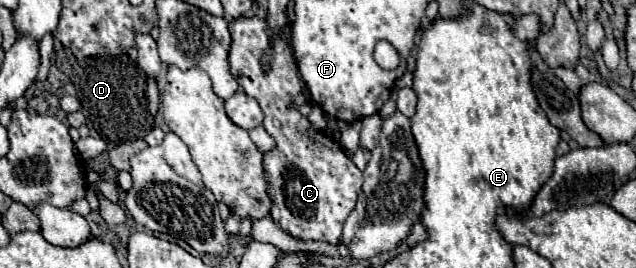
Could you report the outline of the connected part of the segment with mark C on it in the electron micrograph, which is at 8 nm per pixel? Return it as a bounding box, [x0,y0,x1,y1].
[227,16,363,244]

